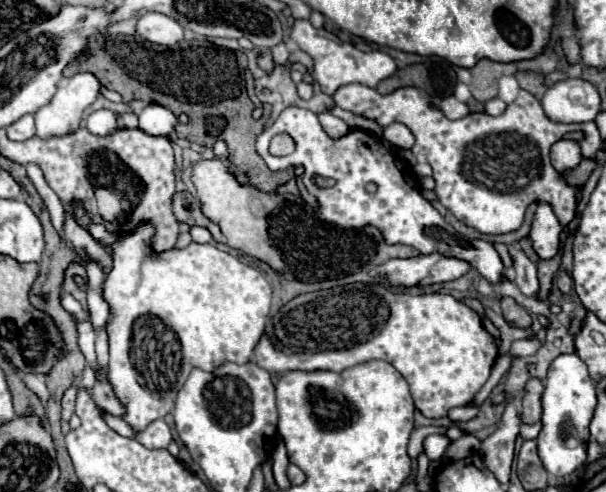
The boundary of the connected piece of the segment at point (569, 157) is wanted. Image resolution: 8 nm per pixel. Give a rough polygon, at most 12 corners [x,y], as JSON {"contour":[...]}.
{"contour":[[560,139],[550,147],[552,167],[564,177],[582,161],[578,141]]}

